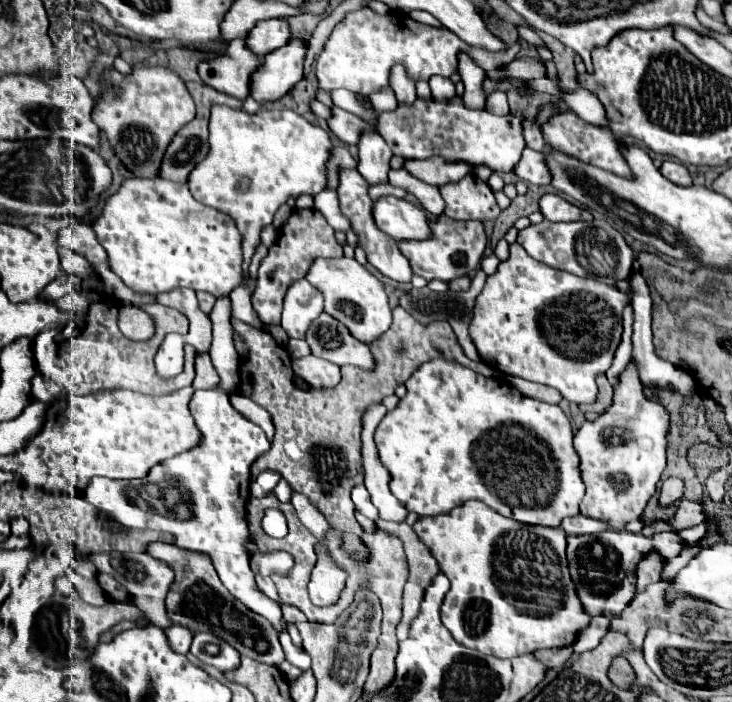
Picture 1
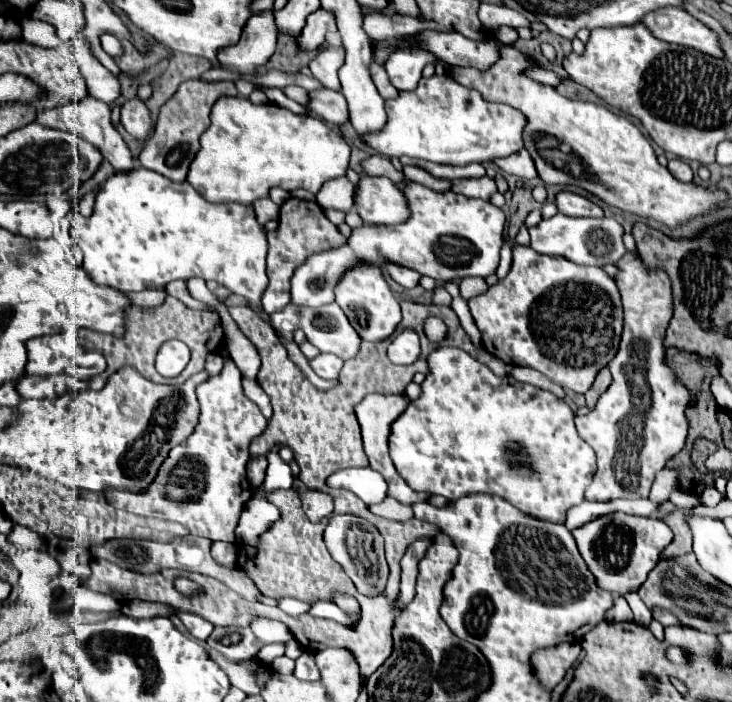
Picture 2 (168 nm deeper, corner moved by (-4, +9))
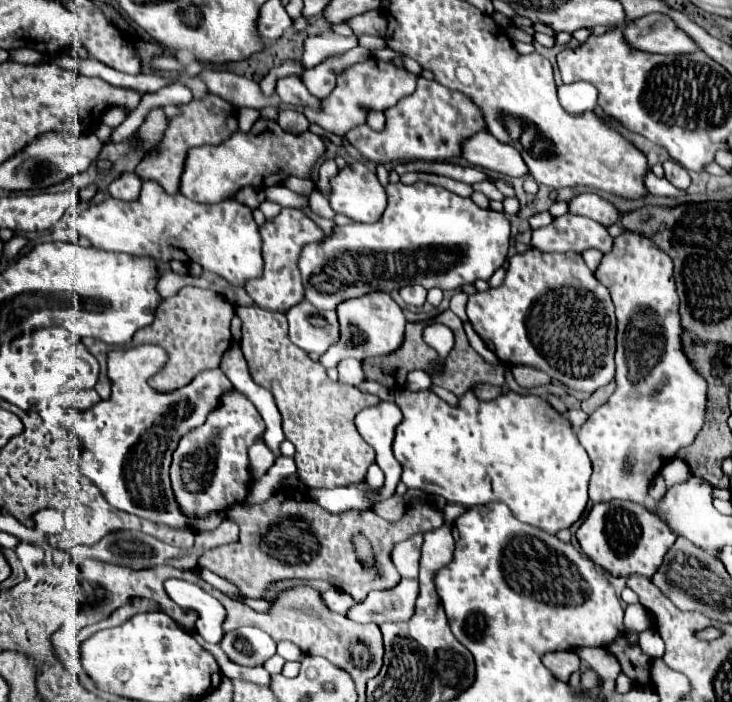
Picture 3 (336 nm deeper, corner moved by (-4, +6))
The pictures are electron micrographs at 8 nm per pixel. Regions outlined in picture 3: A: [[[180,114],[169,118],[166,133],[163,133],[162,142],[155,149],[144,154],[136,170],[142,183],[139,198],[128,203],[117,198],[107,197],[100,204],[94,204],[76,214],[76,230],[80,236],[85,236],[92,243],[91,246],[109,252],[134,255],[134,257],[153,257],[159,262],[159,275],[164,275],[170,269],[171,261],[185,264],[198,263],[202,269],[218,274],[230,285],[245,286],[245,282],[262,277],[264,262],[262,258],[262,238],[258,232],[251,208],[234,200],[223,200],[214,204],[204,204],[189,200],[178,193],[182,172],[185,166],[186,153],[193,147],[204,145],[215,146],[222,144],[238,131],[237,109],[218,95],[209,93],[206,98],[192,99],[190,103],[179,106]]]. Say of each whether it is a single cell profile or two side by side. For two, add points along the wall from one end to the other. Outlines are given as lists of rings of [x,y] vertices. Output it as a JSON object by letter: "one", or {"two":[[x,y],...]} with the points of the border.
{"A":{"two":[[143,181],[155,181],[168,194],[177,193]]}}

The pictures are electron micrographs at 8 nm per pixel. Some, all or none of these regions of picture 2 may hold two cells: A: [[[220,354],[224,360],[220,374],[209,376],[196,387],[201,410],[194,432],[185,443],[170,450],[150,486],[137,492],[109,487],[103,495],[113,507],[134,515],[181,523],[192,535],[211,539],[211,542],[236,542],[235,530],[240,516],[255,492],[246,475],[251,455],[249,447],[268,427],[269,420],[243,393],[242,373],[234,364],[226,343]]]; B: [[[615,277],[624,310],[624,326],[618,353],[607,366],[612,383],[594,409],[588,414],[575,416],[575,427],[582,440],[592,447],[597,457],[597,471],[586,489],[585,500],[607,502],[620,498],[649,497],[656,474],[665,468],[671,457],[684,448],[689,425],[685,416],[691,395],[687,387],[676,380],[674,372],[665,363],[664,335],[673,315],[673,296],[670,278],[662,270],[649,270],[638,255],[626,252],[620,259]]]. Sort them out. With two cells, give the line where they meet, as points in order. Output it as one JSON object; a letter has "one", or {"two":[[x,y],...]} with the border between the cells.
{"A":"one","B":"one"}

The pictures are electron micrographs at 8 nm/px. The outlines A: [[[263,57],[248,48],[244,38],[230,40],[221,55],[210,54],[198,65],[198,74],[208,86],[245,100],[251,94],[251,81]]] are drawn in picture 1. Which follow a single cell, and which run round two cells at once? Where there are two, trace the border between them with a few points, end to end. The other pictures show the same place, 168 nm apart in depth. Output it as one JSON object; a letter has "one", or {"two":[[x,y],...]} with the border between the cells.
{"A":"one"}

